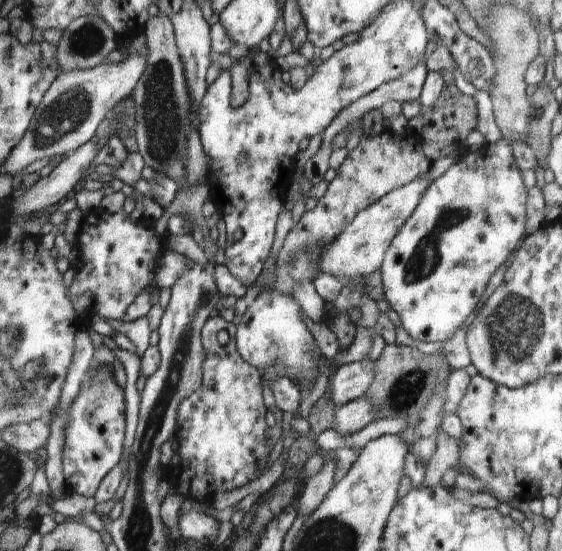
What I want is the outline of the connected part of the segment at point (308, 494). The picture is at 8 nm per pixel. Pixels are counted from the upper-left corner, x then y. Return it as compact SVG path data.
M333 458L324 461L324 469L320 469L314 477L304 483L304 489L298 495L300 500L297 507L297 515L303 516L303 519L310 517L320 507L324 497L330 493L335 473L335 465L332 461Z

